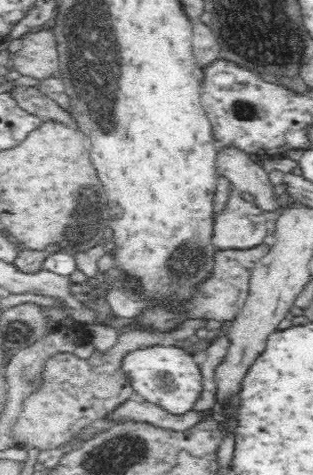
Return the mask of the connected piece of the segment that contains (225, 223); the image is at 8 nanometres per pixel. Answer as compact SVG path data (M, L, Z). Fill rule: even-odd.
M233 191L226 207L215 215L212 244L217 250L252 249L263 244L267 236L266 217L263 211Z

